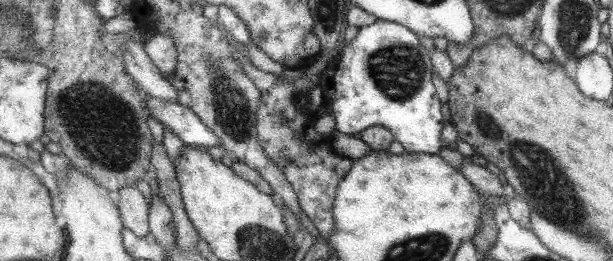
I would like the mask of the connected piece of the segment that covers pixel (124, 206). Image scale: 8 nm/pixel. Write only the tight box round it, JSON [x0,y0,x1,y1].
[119,185,149,237]

